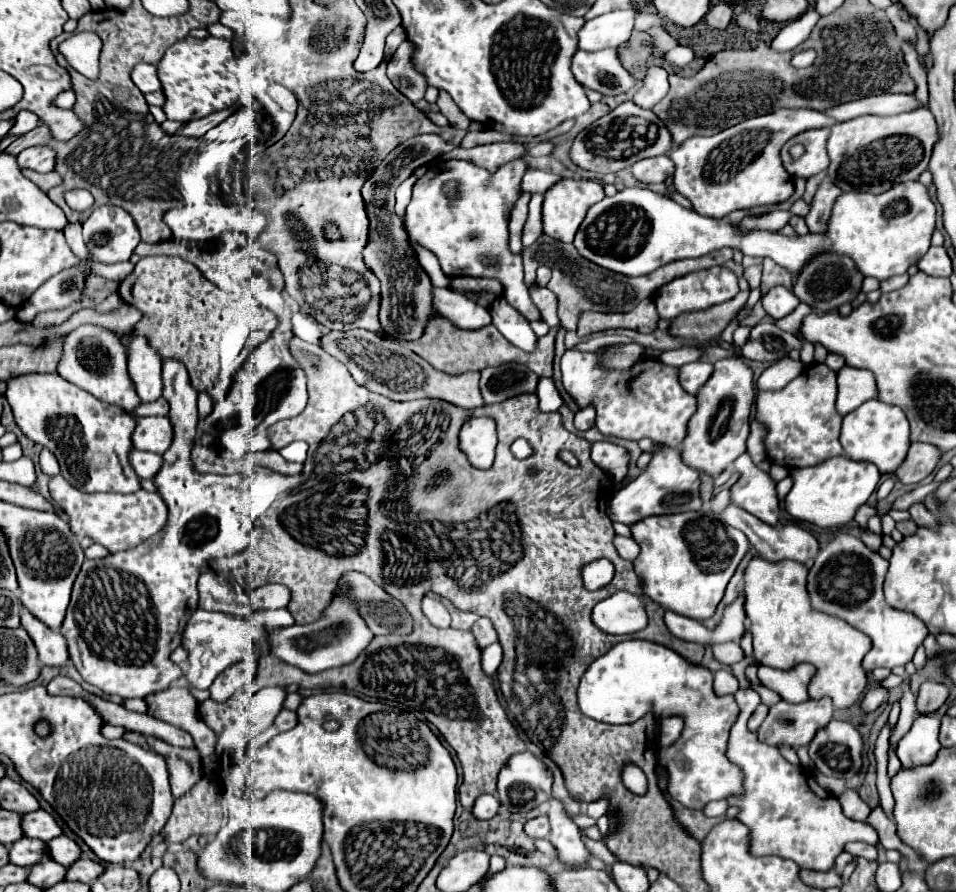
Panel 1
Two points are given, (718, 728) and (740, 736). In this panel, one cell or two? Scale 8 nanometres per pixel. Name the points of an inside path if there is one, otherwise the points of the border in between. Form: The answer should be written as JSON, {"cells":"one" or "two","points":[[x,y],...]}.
{"cells":"two","points":[[742,791],[743,773],[738,771],[738,768],[731,764],[731,761],[726,757],[730,731],[735,725],[740,712],[734,695]]}

